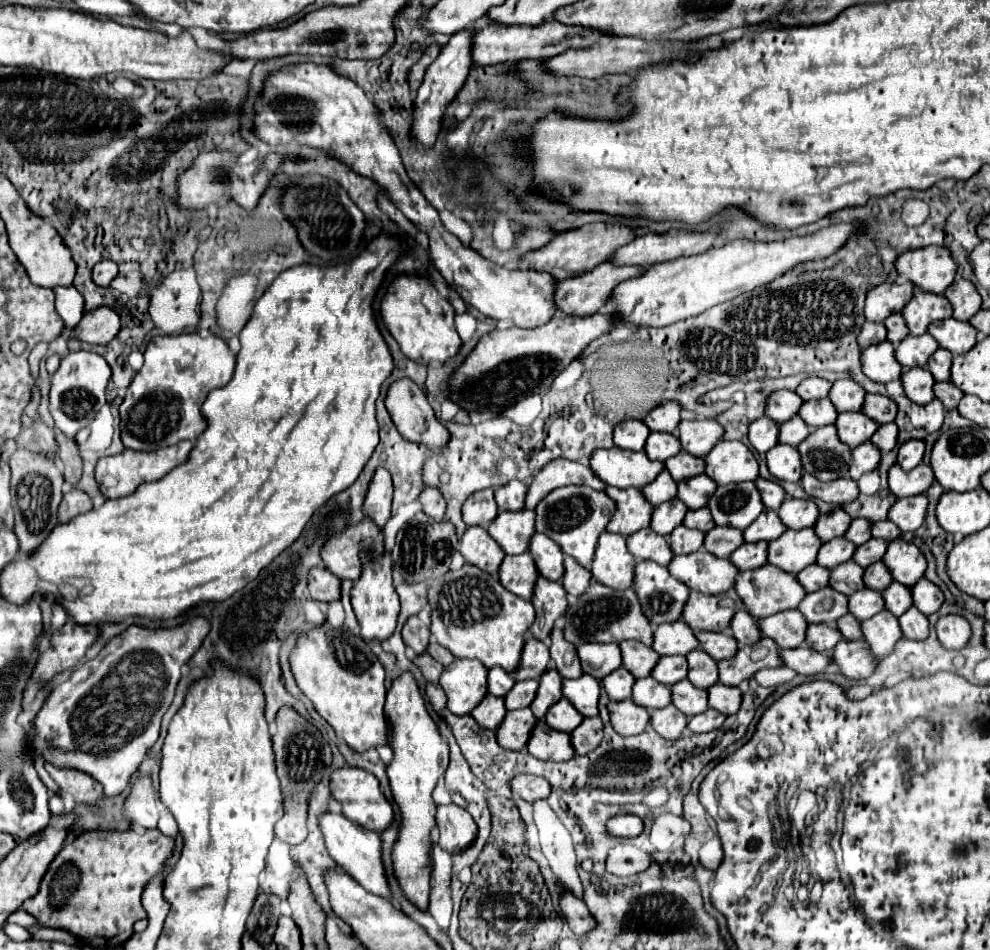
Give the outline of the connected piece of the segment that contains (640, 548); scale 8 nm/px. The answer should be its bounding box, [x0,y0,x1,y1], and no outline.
[628,529,672,565]

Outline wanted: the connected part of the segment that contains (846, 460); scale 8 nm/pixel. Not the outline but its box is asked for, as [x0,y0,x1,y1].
[800,425,852,481]

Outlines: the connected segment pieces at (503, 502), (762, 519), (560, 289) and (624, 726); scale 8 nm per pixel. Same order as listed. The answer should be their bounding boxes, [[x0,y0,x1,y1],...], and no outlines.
[[494,481,528,511],[744,509,786,543],[556,261,644,315],[608,699,650,735]]

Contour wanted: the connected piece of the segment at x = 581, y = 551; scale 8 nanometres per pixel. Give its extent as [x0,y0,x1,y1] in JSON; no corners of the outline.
[536,485,614,569]

